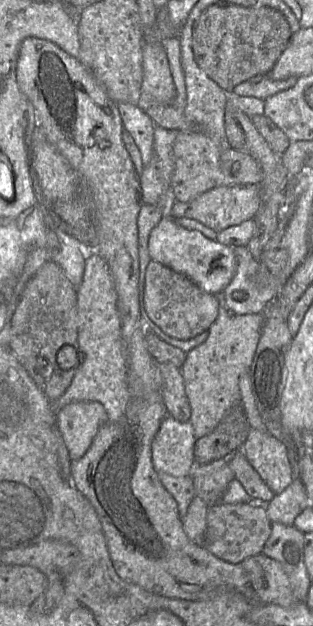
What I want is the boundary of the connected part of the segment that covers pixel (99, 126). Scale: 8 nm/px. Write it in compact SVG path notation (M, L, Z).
M30 37L22 42L17 59L16 73L20 91L23 93L23 95L26 97L26 99L32 106L35 118L37 120L37 125L38 127L41 128L41 132L44 135L45 139L82 176L82 178L87 182L88 186L91 189L95 203L95 224L96 224L96 238L93 243L93 249L107 262L114 282L115 291L117 294L116 305L120 316L121 333L126 346L127 361L128 361L127 383L130 400L125 415L118 421L109 421L104 425L102 425L99 428L97 434L95 435L87 452L80 459L76 461L71 461L70 467L71 481L73 485L90 502L99 518L115 572L121 579L141 587L147 592L167 598L195 601L207 597L214 591L229 588L243 595L253 606L275 604L284 608L288 608L295 605L297 602L293 596L288 575L286 574L282 565L278 561L267 557L263 553L259 553L250 556L239 563L232 564L216 557L204 546L199 546L193 543L188 538L187 534L184 531L183 519L179 515L176 501L167 492L167 490L163 487L163 485L159 481L157 472L153 466L152 442L161 426L162 421L165 419L168 413L162 397L162 377L159 369L159 364L152 357L147 348L145 340L145 329L142 323L142 318L139 310L138 216L143 203L141 199L140 174L138 174L138 172L136 171L134 163L125 148L125 144L123 145L122 142L122 133L124 131L124 128L118 108L118 103L114 102L108 96L105 89L101 86L101 84L98 82L92 71L86 65L84 65L78 58L69 55L60 47L58 47L56 44L48 40Z

